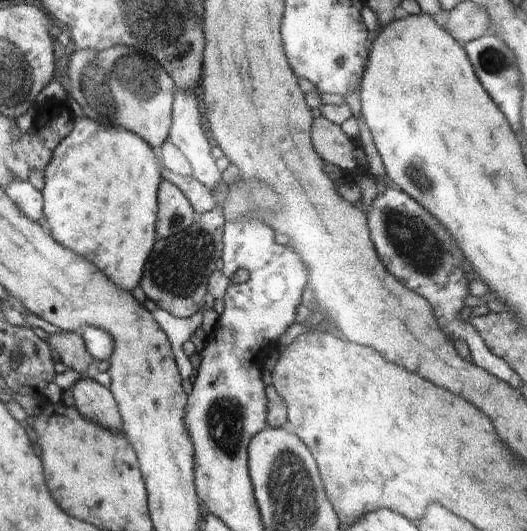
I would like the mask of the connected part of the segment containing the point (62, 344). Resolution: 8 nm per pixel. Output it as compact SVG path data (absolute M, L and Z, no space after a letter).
M82 332L52 334L46 340L51 348L55 348L61 356L61 362L67 366L67 369L77 370L84 373L91 362L92 356L86 349Z

